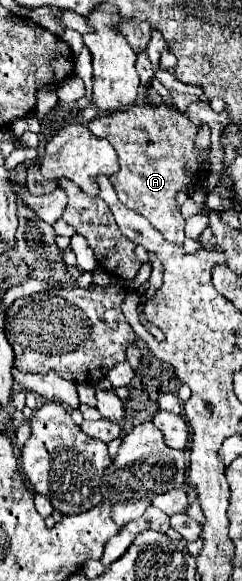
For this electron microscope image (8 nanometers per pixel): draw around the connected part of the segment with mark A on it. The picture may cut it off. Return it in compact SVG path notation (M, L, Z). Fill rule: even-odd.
M145 102L135 104L125 112L119 110L93 118L87 128L95 136L105 138L119 156L121 170L111 176L119 200L127 208L145 216L167 242L181 244L185 240L185 220L175 206L175 196L181 188L197 184L211 170L211 148L203 152L203 160L199 160L199 150L195 148L199 128L177 110L169 110L167 106L149 108Z

